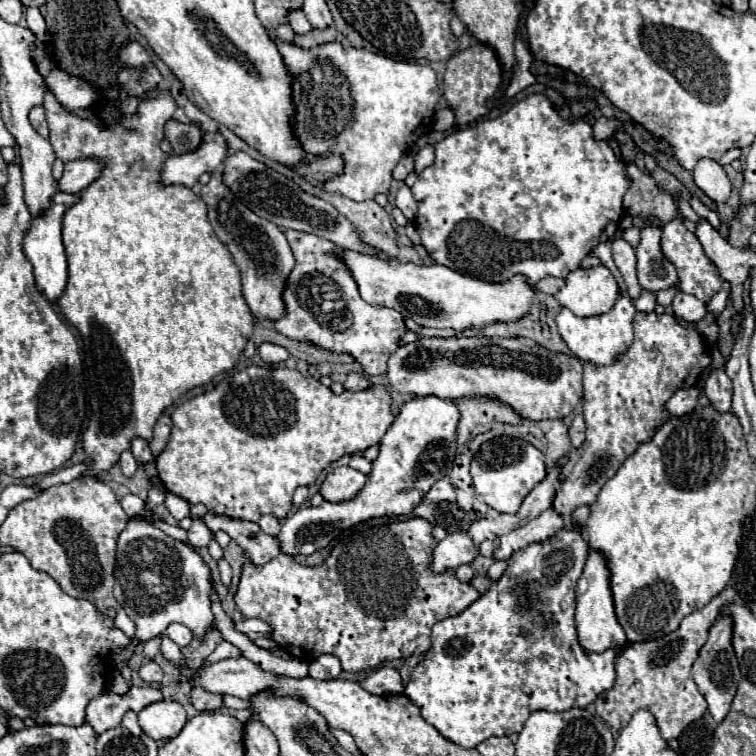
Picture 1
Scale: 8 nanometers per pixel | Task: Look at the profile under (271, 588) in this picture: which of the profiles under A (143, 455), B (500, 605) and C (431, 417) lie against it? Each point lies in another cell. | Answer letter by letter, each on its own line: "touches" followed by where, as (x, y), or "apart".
A: apart
B: touches (445, 618)
C: touches (287, 553)

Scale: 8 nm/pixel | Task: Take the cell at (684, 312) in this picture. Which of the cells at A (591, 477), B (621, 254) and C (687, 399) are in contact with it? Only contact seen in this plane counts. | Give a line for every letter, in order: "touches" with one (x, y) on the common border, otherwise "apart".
A: touches (674, 315)
B: apart
C: apart

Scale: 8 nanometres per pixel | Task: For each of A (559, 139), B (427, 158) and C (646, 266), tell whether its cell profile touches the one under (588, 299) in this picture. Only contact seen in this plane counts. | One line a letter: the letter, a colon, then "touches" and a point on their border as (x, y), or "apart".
A: touches (571, 271)
B: apart
C: apart

